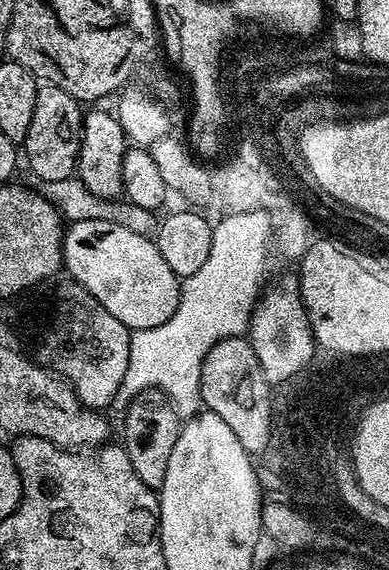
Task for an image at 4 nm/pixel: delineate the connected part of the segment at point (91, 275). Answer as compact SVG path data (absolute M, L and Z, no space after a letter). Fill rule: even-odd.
M103 219L73 221L64 231L62 256L65 270L70 270L69 278L92 293L131 332L164 325L176 313L180 280L168 269L150 235L132 233L124 225Z

